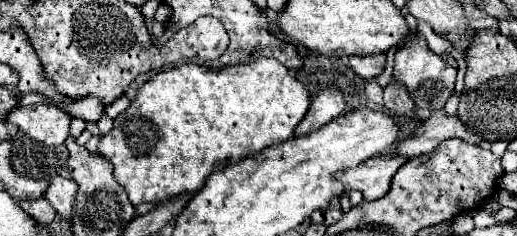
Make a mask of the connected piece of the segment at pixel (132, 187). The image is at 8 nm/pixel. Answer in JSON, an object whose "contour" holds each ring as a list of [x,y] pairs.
{"contour":[[[259,56],[259,58],[253,58],[251,62],[247,64],[239,64],[239,66],[227,66],[227,68],[219,68],[219,70],[211,70],[211,68],[205,68],[205,66],[197,66],[197,64],[181,64],[177,68],[171,68],[171,70],[165,70],[165,72],[159,72],[153,80],[149,80],[135,96],[135,100],[129,104],[129,108],[117,118],[113,120],[113,132],[103,136],[101,142],[99,142],[99,154],[105,156],[113,168],[115,168],[115,178],[117,182],[127,190],[127,196],[129,200],[133,202],[133,206],[141,204],[141,202],[163,202],[163,200],[169,200],[169,198],[175,198],[179,194],[195,194],[203,188],[205,184],[205,178],[215,170],[217,164],[227,164],[231,160],[239,160],[241,156],[245,156],[247,152],[257,152],[257,150],[263,150],[267,148],[267,144],[277,144],[279,140],[287,140],[293,136],[295,128],[299,126],[299,122],[303,120],[303,116],[307,114],[309,110],[309,104],[311,104],[311,96],[309,96],[309,90],[303,82],[299,82],[283,64],[279,64],[275,58],[265,58],[265,56]]]}

